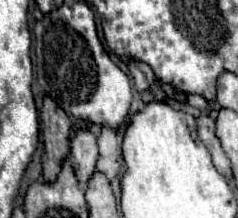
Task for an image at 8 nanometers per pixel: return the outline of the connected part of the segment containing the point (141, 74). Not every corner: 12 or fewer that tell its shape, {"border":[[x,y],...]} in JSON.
{"border":[[129,59],[127,67],[139,91],[155,79],[151,67]]}

